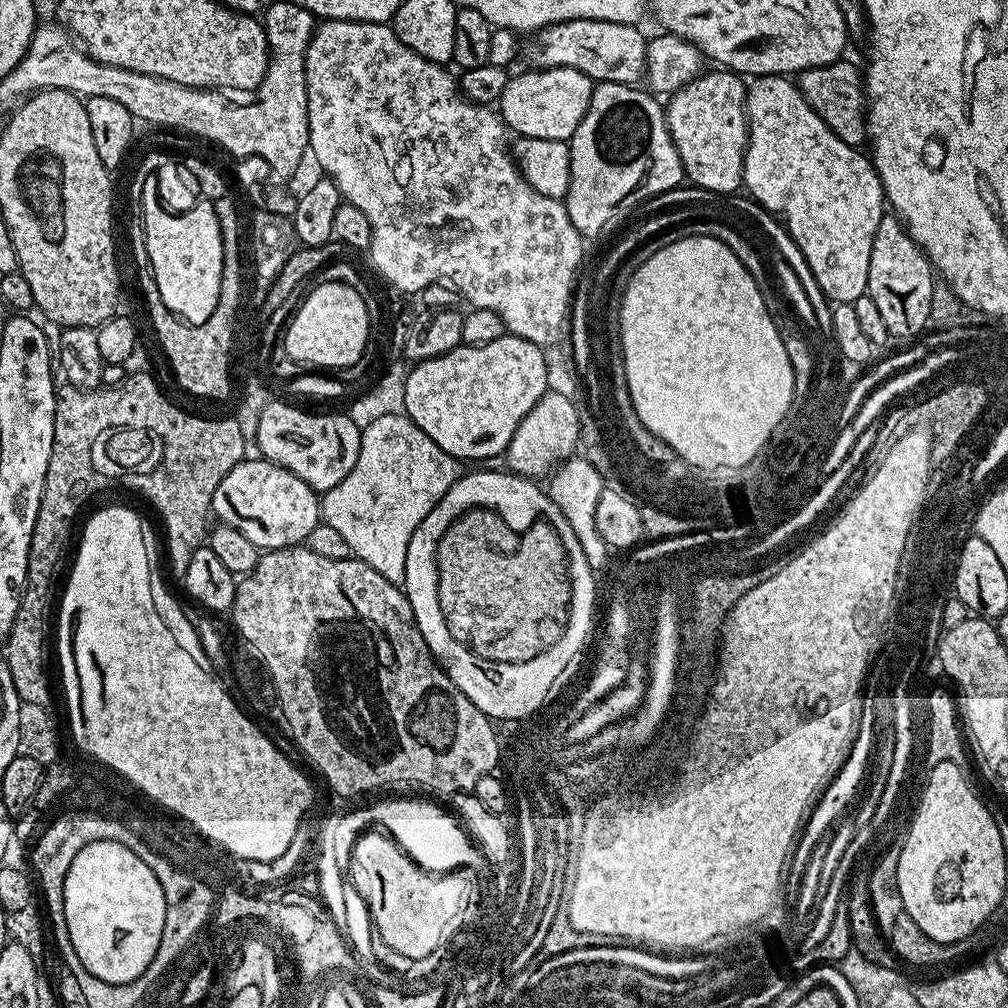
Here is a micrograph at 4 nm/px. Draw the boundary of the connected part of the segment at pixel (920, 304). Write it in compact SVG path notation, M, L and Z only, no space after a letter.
M886 214L878 222L878 230L874 230L874 246L870 250L870 274L868 275L868 291L866 295L870 298L874 298L874 302L878 306L878 310L882 313L882 318L886 322L886 330L888 331L889 337L896 338L896 336L901 336L902 339L908 340L911 336L914 336L913 338L919 337L921 333L929 327L928 319L930 318L930 298L932 297L933 287L934 267L931 261L928 260L923 250L920 249L919 244L915 244L915 242L913 242L910 238L910 234L908 233L907 228L904 227L904 223L901 222L900 217L895 214Z

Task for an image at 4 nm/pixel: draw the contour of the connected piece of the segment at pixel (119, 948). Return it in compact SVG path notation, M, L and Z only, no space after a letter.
M95 840L90 842L90 846L78 850L78 858L74 858L74 862L70 862L70 870L66 874L64 909L66 910L66 930L70 930L70 943L74 945L73 954L75 959L78 961L80 968L94 974L94 978L98 978L101 985L104 986L108 986L108 984L132 984L135 980L139 981L150 966L154 954L158 954L166 940L166 932L164 936L164 931L169 927L166 922L168 900L164 896L164 891L154 874L154 870L150 870L150 866L146 866L146 862L142 862L140 852L136 848L127 848L113 840Z

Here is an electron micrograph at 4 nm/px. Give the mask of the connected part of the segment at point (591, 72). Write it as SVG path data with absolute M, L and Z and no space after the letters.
M567 20L557 24L547 24L545 28L540 28L523 41L522 56L529 60L533 69L542 68L573 68L582 74L586 74L594 82L605 84L614 82L615 84L639 85L645 79L646 73L646 50L648 40L639 32L636 24L623 24L622 22L602 22L601 20Z

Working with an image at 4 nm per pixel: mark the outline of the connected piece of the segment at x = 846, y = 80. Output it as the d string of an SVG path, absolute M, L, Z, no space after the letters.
M848 58L835 60L826 66L814 66L795 77L794 83L800 93L810 102L810 106L830 126L842 142L846 142L854 149L859 149L860 144L867 143L867 92L864 89L864 78L861 69L856 69Z

